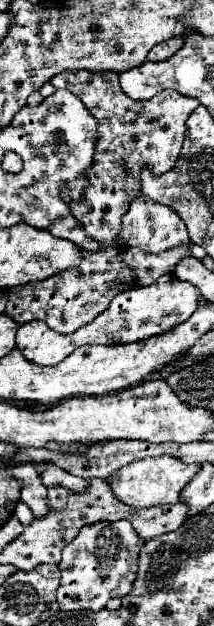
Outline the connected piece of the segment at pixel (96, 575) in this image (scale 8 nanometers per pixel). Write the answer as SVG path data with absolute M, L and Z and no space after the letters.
M129 520L97 522L85 526L79 536L63 548L61 586L57 604L61 610L101 610L111 598L127 596L137 574L137 558L143 540L137 536Z

